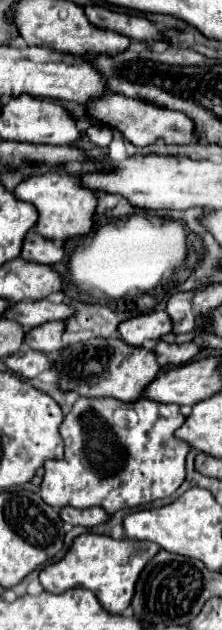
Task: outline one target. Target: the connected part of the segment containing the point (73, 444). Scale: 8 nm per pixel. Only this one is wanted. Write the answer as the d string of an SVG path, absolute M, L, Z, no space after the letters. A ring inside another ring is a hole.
M80 397L72 409L66 413L60 435L64 441L64 457L62 459L48 459L44 463L44 477L40 485L40 497L52 507L66 507L72 505L76 509L86 509L92 505L102 507L108 515L116 513L122 507L138 507L150 503L160 497L172 495L186 477L186 455L190 447L174 437L174 431L184 423L184 415L180 413L178 405L160 405L148 399L138 399L132 403L122 403L116 399L84 399ZM116 447L122 449L122 461L116 469L104 471L98 469L98 461L106 463L114 457Z

